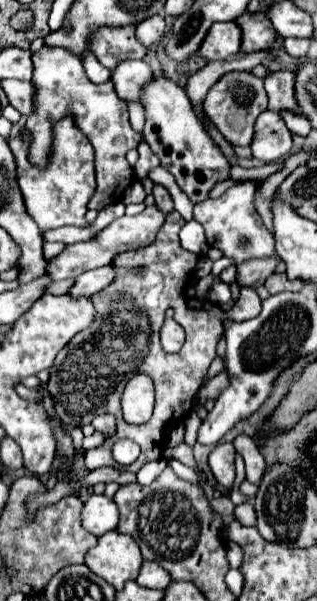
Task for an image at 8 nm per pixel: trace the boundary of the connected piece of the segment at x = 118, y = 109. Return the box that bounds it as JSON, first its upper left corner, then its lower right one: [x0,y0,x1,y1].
[26,46,142,210]

